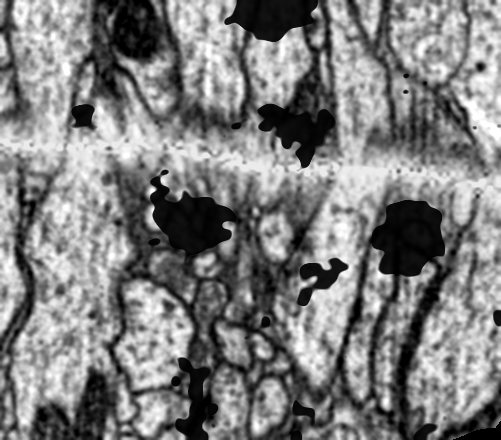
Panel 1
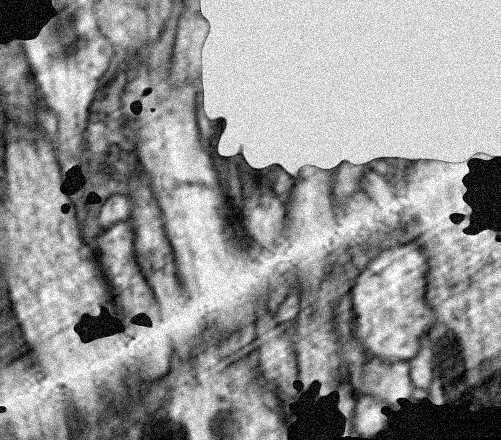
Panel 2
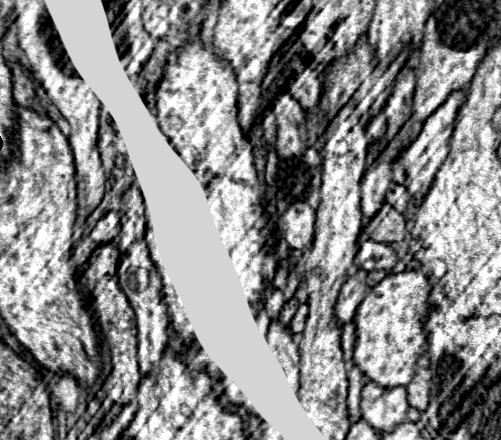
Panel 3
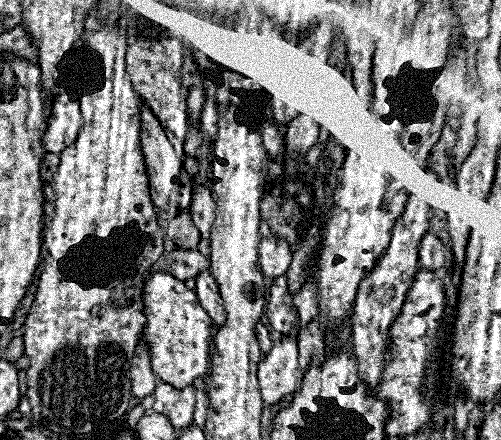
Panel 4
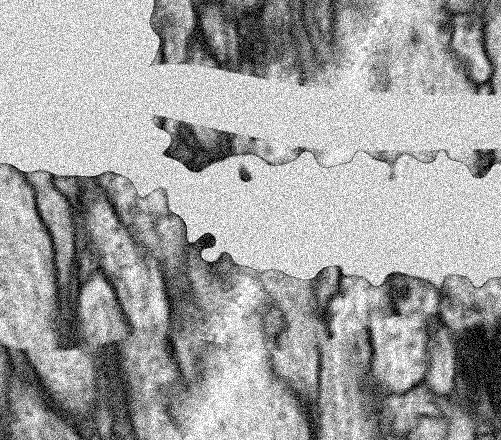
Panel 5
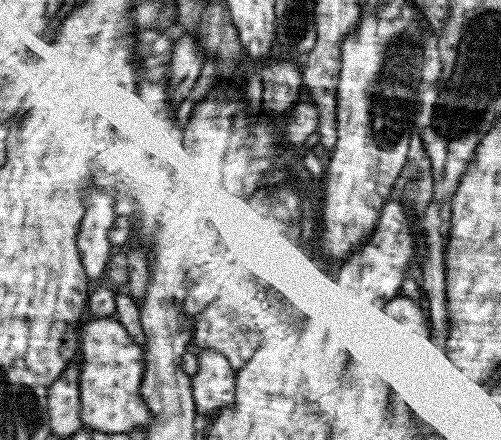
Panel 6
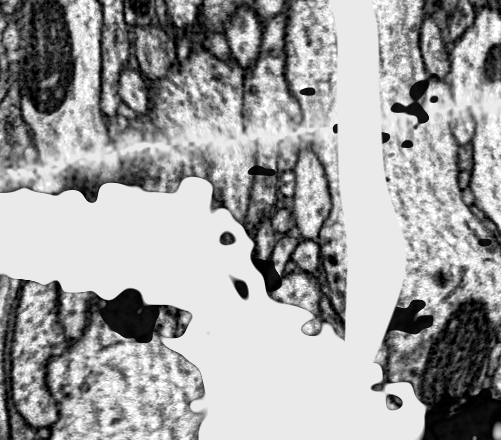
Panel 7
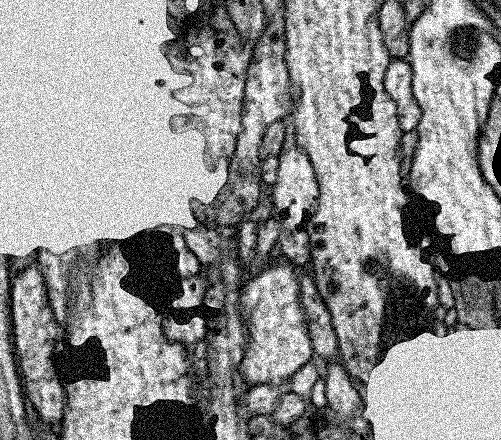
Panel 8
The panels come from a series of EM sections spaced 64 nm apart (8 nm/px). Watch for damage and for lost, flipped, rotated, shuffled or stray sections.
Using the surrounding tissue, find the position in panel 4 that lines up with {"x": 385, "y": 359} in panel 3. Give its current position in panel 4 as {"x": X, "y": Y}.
{"x": 176, "y": 357}

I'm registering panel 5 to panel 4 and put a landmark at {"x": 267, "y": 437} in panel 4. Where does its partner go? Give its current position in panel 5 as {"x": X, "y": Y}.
{"x": 313, "y": 437}

